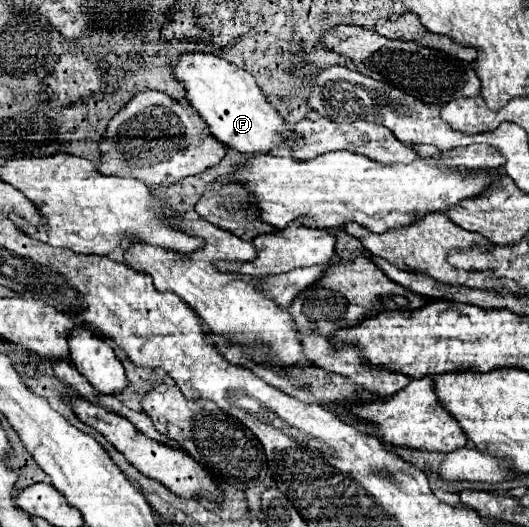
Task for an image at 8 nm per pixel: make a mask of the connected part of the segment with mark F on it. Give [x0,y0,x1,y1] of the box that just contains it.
[172,51,288,153]

